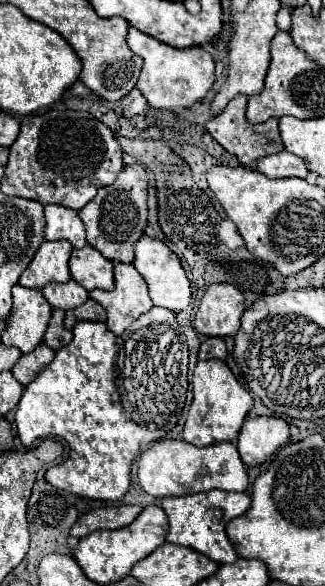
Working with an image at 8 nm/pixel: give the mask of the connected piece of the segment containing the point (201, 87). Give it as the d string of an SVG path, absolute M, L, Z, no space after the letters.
M130 28L128 32L128 46L144 60L144 68L138 76L136 88L156 110L178 112L192 108L196 102L200 102L206 96L206 92L214 84L214 58L204 48L178 50L162 44L160 40L154 40L152 36L146 36L136 28Z

